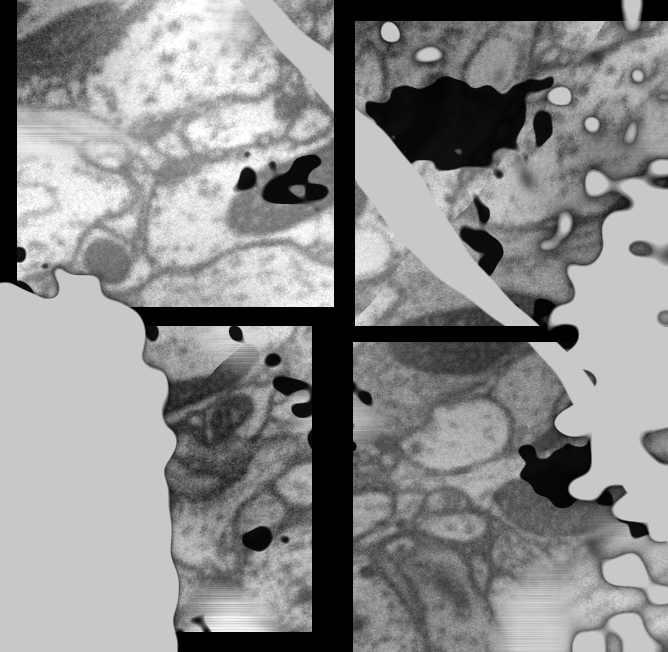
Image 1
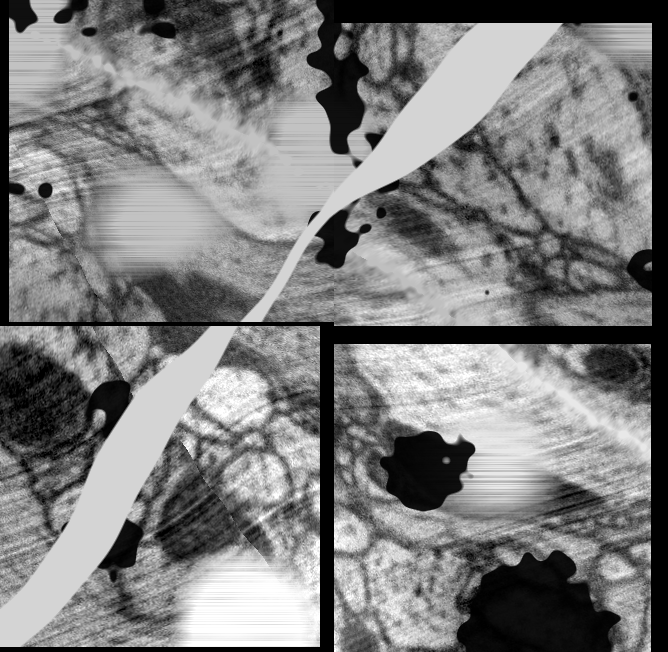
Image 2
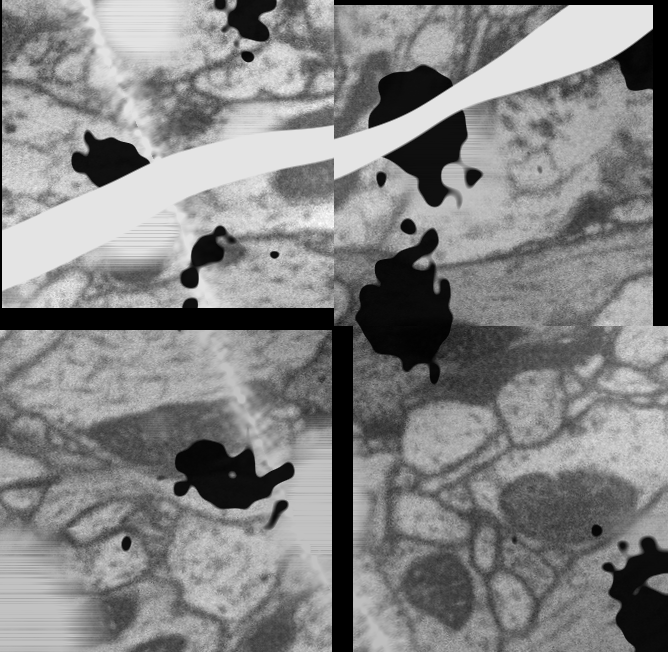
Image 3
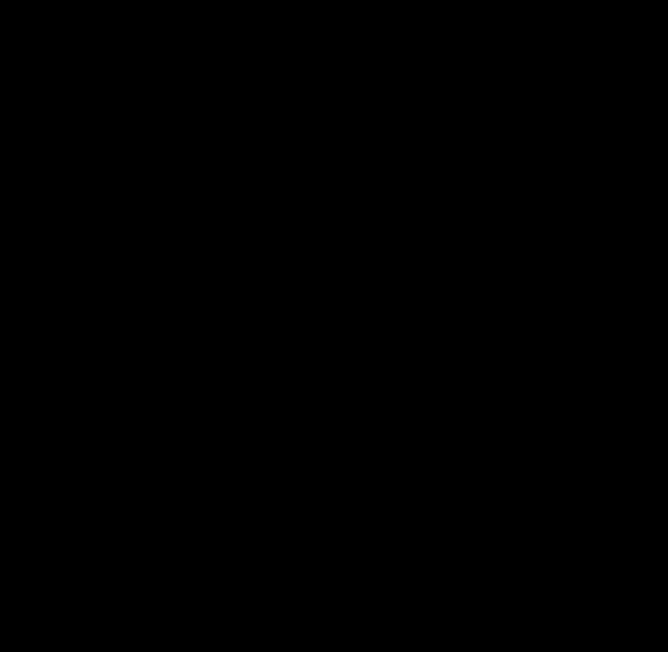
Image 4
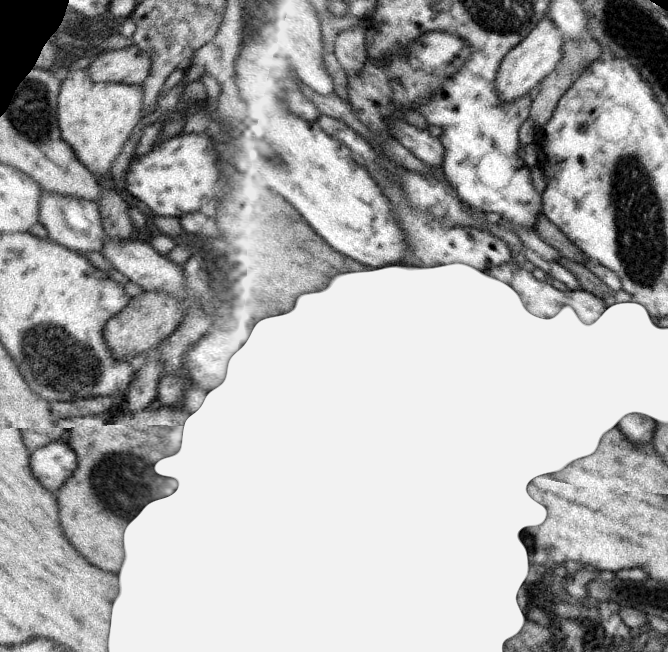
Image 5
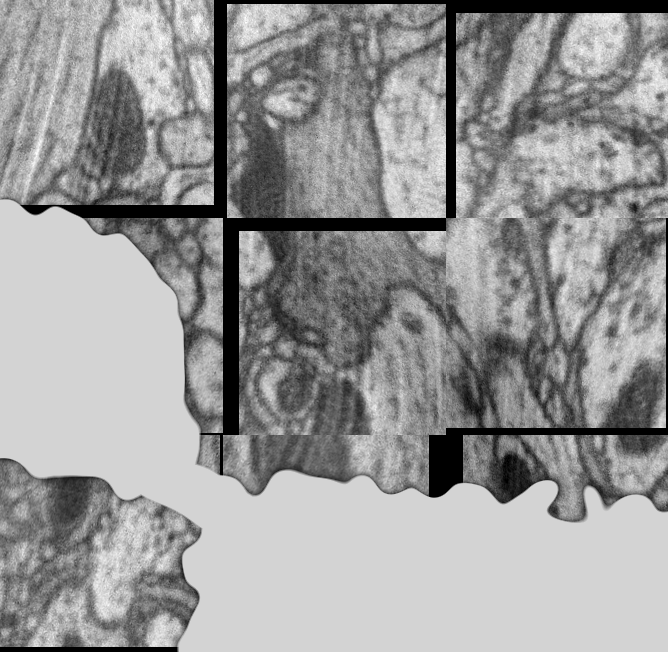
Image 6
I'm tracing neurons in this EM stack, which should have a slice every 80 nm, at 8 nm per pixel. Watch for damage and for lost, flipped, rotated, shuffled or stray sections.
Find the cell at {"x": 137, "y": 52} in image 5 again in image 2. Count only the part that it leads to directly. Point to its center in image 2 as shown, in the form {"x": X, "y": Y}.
{"x": 22, "y": 134}

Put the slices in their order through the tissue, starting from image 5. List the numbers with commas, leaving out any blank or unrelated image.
5, 6, 2, 3, 1

